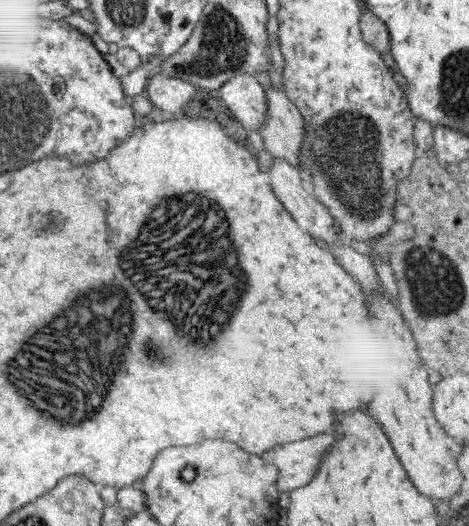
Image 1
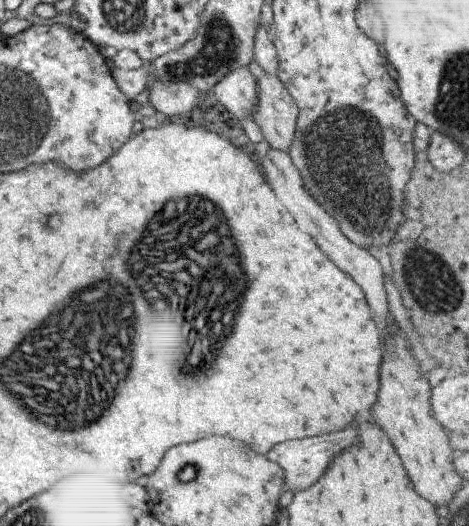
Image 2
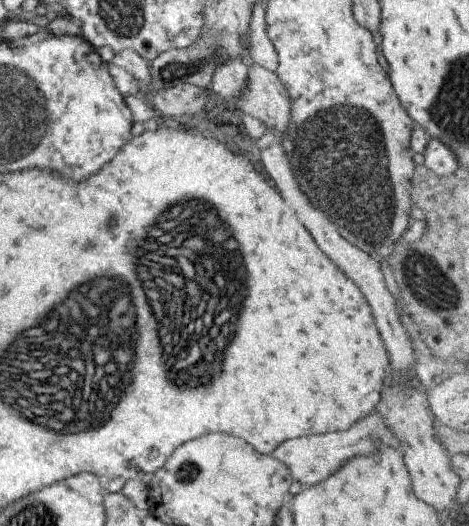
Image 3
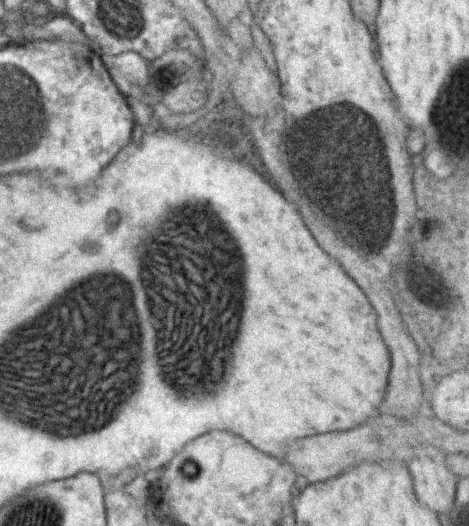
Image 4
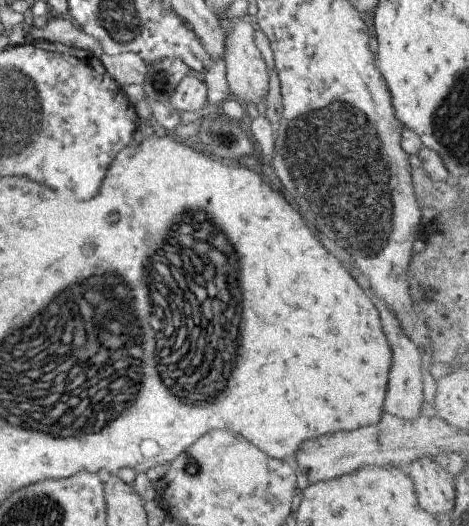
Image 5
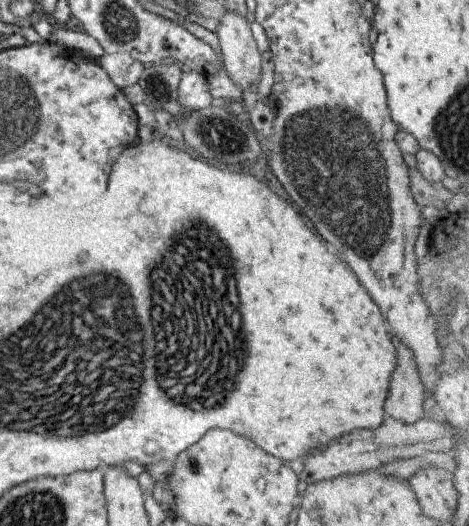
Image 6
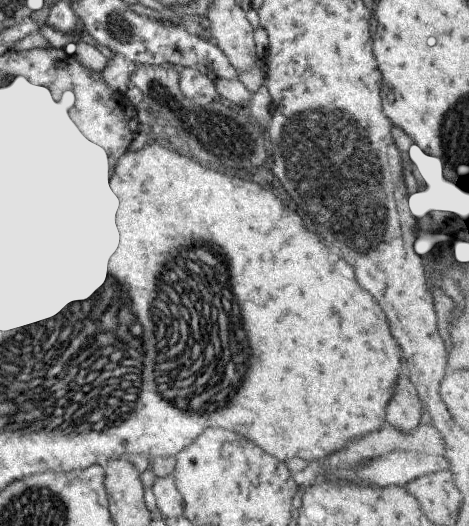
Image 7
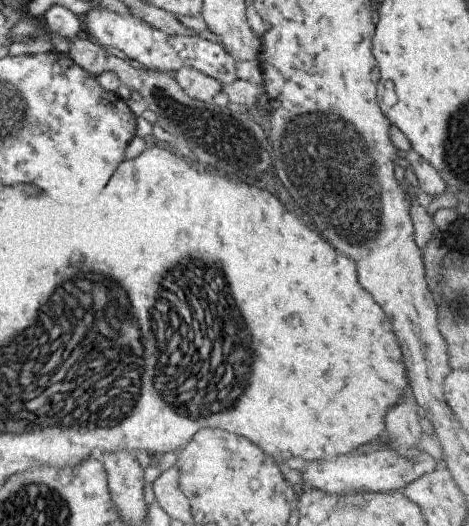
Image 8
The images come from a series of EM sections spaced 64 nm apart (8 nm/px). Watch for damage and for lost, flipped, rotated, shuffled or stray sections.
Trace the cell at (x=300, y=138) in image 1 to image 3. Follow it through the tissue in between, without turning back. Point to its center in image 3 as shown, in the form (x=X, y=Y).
(x=267, y=100)

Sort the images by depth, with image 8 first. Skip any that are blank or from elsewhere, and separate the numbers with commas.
8, 7, 6, 5, 4, 3, 2, 1

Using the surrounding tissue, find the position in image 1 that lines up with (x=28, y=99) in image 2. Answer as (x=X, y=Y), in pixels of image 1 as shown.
(x=28, y=99)

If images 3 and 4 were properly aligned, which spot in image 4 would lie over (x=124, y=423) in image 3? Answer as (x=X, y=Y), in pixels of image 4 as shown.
(x=124, y=423)

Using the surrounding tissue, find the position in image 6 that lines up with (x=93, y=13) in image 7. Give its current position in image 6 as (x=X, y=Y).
(x=93, y=13)

